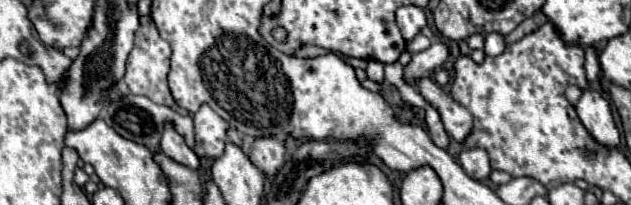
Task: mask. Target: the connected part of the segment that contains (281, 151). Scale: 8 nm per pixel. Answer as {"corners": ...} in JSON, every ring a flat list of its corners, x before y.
{"corners":[[258,137,252,141,246,153,264,177,274,177,284,165,286,147,284,141,280,141,278,137]]}

